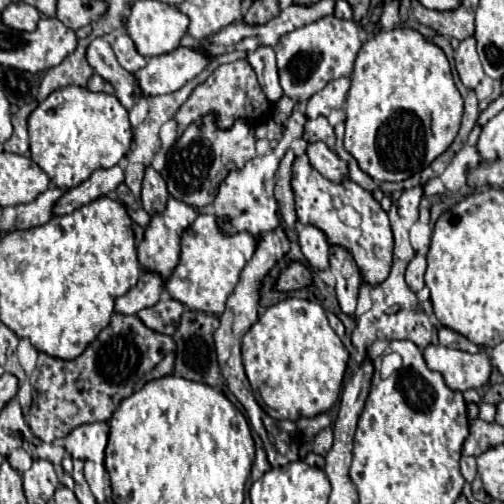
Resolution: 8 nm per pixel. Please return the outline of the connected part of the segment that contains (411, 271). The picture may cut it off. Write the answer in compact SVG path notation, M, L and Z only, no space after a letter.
M415 254L415 258L409 262L407 272L405 272L405 280L407 280L407 284L409 284L409 288L411 288L413 292L419 292L419 290L425 286L425 282L423 282L425 268L427 268L425 256Z

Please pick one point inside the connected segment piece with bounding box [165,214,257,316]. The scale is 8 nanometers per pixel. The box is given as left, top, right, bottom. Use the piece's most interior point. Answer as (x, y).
(210, 264)

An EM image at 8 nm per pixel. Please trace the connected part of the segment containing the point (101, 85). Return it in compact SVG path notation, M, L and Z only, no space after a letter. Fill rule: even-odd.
M93 74L93 76L89 78L89 82L87 82L85 88L91 90L91 92L105 92L105 94L113 94L111 84L107 84L107 82L105 82L101 76L97 76L97 74Z

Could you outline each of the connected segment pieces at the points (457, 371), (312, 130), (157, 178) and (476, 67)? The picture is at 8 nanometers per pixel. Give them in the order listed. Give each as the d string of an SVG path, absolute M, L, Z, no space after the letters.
M431 344L423 350L423 356L431 370L443 374L445 384L451 390L465 392L469 388L479 388L491 374L489 356L485 352L469 354L463 350L445 348L441 344Z
M319 116L315 120L309 120L305 124L305 138L307 140L323 140L331 150L335 148L335 134L333 134L333 128L331 124L327 122L325 116Z
M147 166L145 178L143 178L143 190L141 190L141 200L143 200L145 212L149 216L163 212L167 198L169 198L169 192L167 192L167 184L165 184L163 176L153 166Z
M473 36L465 38L459 44L459 48L455 50L455 68L459 72L463 86L469 88L469 90L475 90L477 84L485 78L483 66L479 62L479 56L477 56L477 50L475 50L475 38Z

